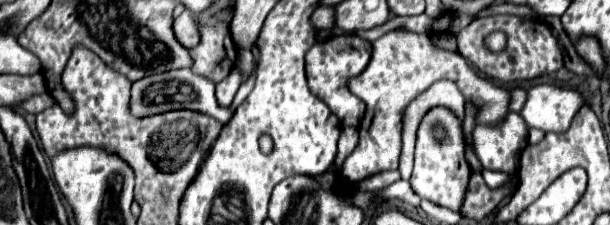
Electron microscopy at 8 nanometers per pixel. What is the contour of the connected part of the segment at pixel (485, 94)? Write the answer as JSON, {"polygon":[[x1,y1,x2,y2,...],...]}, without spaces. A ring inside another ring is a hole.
{"polygon":[[392,30,372,42,372,58,368,62,368,68,348,82,348,88,360,100,364,100,366,114,358,126,360,142,342,166,342,188,348,188,348,184,382,170,396,170,400,156,400,112,432,82,442,78,456,82,464,98,478,106,478,124,496,124,496,120,502,120,508,114,508,90,496,88,490,80,478,76,458,52,438,48,428,34]]}

